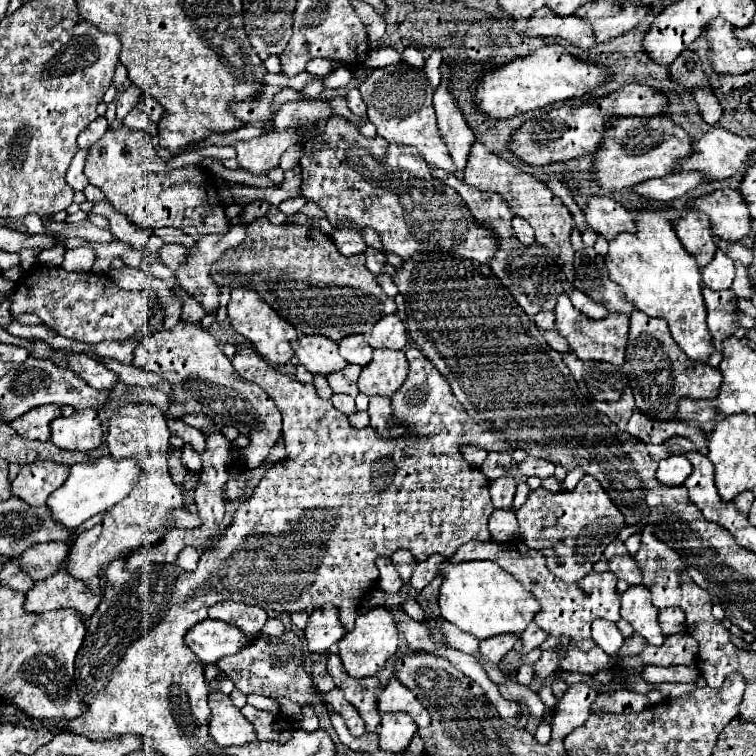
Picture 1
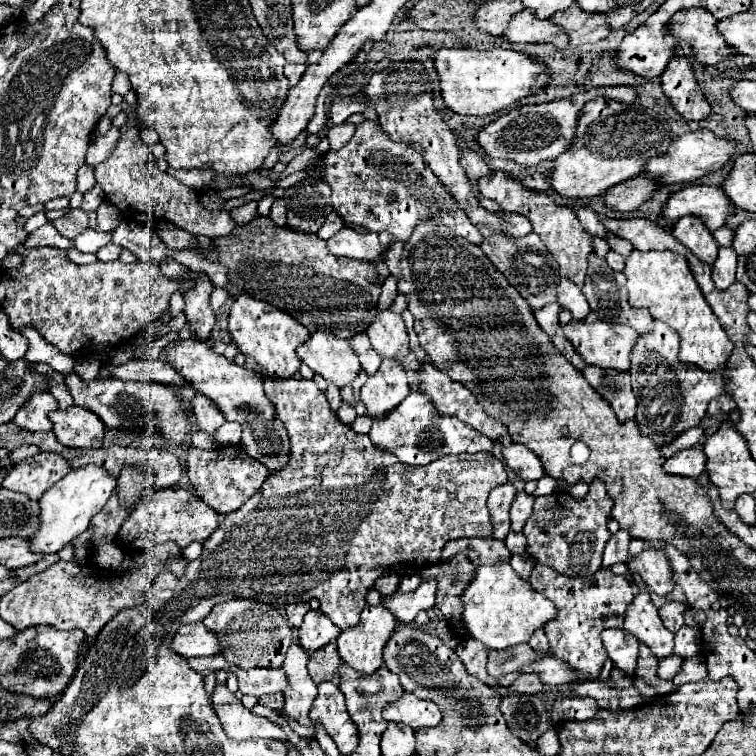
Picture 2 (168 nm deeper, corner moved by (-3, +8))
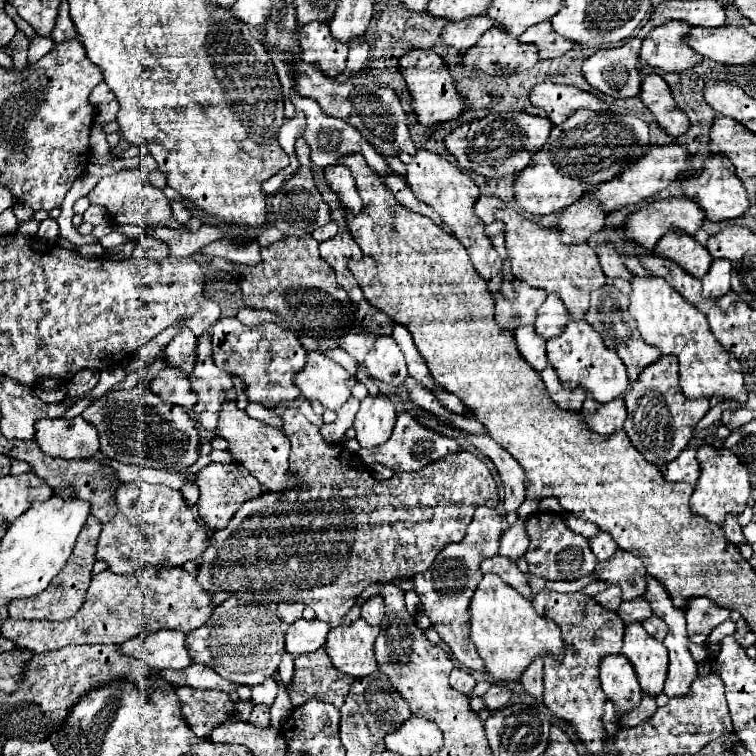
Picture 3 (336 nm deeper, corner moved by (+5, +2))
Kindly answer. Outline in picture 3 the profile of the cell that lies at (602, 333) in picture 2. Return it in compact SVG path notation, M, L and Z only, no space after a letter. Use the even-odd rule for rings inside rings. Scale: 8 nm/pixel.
M570 320L562 335L548 341L548 363L556 369L560 381L566 387L580 385L590 391L600 403L622 397L630 385L626 365L622 363L618 353L606 347L600 333L596 333L585 320Z

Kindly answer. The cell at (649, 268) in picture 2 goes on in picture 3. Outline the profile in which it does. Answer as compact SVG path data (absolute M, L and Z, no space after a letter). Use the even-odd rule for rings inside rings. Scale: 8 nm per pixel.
M638 277L630 279L632 293L628 311L636 321L642 339L658 347L666 355L676 355L680 365L680 385L688 399L698 397L720 397L736 399L744 403L748 399L744 387L744 375L740 363L716 341L710 333L706 315L690 305L674 287L670 287L662 277Z

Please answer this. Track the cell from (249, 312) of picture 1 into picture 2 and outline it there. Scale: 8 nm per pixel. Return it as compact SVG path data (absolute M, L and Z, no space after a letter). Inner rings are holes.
M248 295L236 297L236 301L230 309L230 315L228 315L228 333L234 341L234 345L238 347L238 351L246 357L252 357L264 369L266 377L270 377L270 379L292 377L302 363L296 355L296 349L298 349L298 345L302 345L310 339L310 331L302 323L298 323L296 319L286 315L284 311L276 309L274 305L252 299Z

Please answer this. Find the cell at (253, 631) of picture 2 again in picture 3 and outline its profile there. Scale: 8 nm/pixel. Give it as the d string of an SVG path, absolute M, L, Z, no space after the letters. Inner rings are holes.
M228 599L214 609L210 621L186 637L186 647L194 663L212 667L220 677L238 685L258 685L278 671L284 649L284 623L276 607L262 603L240 603Z

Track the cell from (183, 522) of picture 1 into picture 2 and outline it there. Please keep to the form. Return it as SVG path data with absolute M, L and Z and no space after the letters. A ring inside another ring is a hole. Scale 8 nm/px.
M160 489L144 497L138 507L130 513L130 517L122 523L118 535L116 535L116 545L124 551L150 551L158 543L172 541L180 549L190 545L192 541L202 543L208 539L218 527L218 513L210 509L202 499L198 499L192 491L188 489Z

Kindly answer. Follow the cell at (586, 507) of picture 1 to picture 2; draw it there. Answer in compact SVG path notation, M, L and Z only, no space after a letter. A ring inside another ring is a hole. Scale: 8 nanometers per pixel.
M594 481L584 501L574 501L564 491L556 491L546 497L538 497L534 503L534 513L526 521L524 537L528 539L526 551L530 555L554 571L568 577L586 577L600 569L602 551L606 541L610 539L610 531L606 527L612 511L612 501L606 495L606 487L602 481Z

